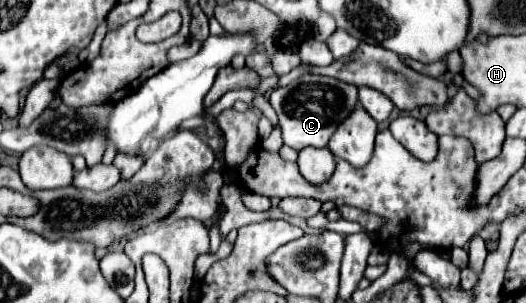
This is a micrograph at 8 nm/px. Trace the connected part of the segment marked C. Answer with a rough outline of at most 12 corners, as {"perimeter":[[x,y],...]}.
{"perimeter":[[304,74],[270,94],[284,144],[324,148],[358,88]]}

